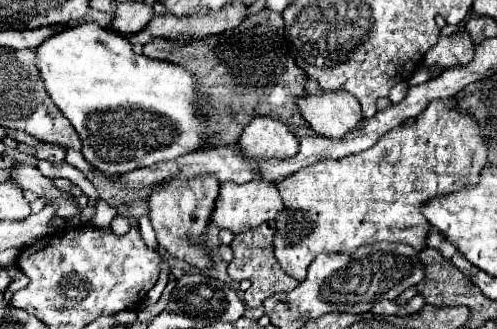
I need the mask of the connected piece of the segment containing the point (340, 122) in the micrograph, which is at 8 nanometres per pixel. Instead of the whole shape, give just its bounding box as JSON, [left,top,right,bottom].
[298,92,364,140]

